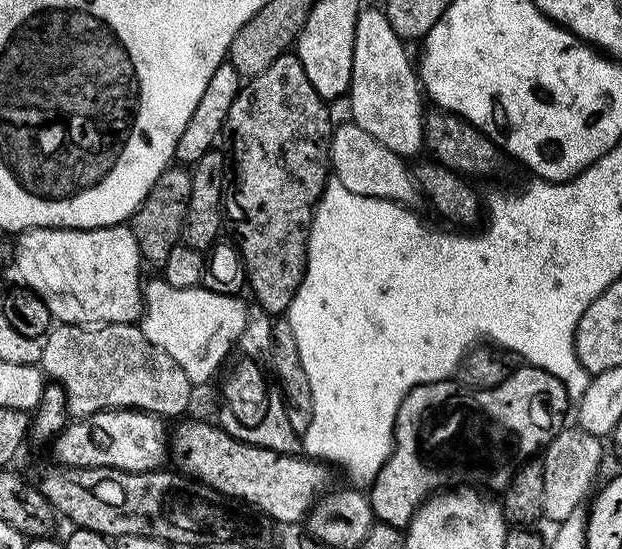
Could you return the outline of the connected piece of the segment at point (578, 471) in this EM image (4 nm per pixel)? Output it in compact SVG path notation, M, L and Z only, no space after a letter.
M566 426L543 449L543 516L546 521L567 519L582 507L585 495L587 498L594 491L593 479L601 468L601 444L602 437L582 432L577 426Z

